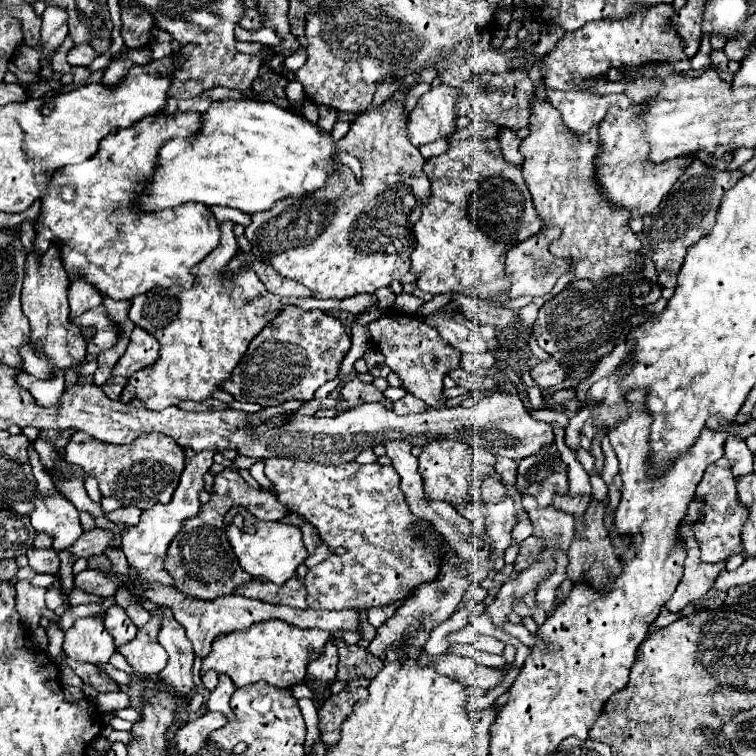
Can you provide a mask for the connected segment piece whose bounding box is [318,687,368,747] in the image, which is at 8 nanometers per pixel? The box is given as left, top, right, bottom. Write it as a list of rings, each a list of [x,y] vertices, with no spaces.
[[[346,687],[338,695],[328,697],[320,707],[320,731],[322,731],[322,741],[326,747],[334,747],[340,741],[340,727],[352,713],[354,703],[364,699],[368,695],[366,687]]]

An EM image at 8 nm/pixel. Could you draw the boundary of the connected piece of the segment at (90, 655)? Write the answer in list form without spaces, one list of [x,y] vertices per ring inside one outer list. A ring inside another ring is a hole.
[[[84,617],[66,631],[64,653],[78,663],[108,663],[116,651],[112,635],[98,617]]]

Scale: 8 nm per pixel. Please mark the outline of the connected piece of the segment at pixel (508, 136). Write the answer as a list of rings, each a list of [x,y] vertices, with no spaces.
[[[500,129],[498,141],[500,141],[502,157],[504,157],[508,163],[520,165],[520,163],[524,161],[522,153],[518,151],[518,147],[520,147],[520,137],[516,135],[516,131],[512,131],[512,129]]]

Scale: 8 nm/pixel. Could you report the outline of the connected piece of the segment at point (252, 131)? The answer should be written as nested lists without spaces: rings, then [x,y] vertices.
[[[250,97],[238,101],[216,101],[204,113],[204,127],[196,139],[172,139],[160,149],[160,167],[148,187],[148,195],[144,195],[144,211],[168,209],[188,201],[226,205],[246,213],[268,211],[274,203],[288,197],[302,197],[304,193],[324,189],[338,167],[348,167],[358,181],[362,179],[362,161],[350,153],[336,151],[332,133],[320,129],[318,123],[308,121],[304,115],[292,109],[282,109],[272,101],[258,101]]]

